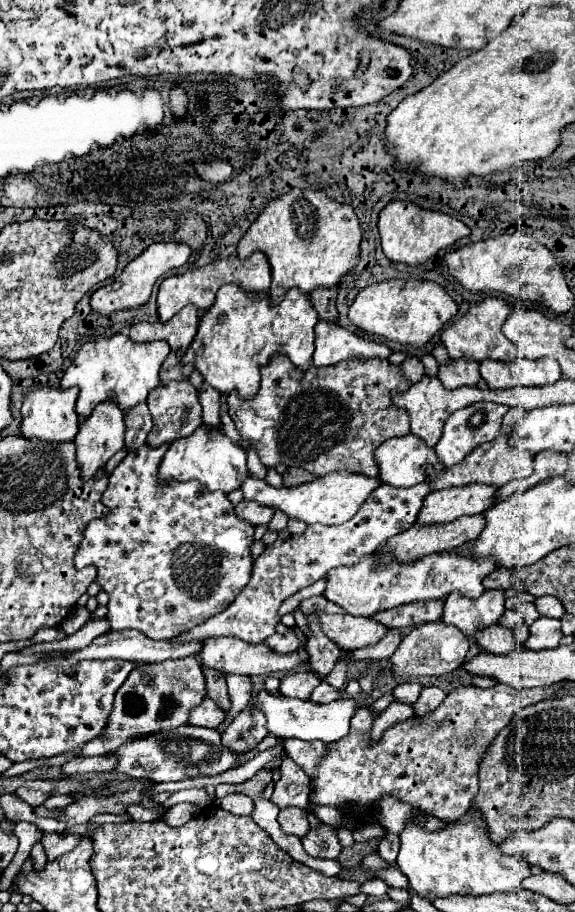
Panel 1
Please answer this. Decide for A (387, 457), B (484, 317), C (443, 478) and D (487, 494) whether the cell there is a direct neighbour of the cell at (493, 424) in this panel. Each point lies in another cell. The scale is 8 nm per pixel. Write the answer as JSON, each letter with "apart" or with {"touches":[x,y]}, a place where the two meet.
{"A":{"touches":[437,456]},"B":"apart","C":{"touches":[482,443]},"D":"apart"}

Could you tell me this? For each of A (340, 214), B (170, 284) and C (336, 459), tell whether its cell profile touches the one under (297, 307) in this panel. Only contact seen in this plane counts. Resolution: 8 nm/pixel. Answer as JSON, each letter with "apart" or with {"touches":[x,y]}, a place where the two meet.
{"A":{"touches":[284,295]},"B":{"touches":[239,287]},"C":{"touches":[260,378]}}

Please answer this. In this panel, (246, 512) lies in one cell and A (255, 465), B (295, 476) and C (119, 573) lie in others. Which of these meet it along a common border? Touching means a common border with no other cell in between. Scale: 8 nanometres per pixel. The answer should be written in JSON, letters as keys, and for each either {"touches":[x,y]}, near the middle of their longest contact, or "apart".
{"A":"apart","B":"apart","C":{"touches":[242,519]}}

